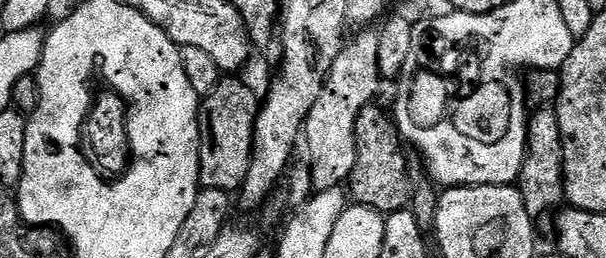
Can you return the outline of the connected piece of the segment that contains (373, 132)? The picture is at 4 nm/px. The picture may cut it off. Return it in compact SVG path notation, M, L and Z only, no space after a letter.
M379 103L367 105L357 119L357 135L359 147L357 163L349 182L350 200L356 205L376 209L384 215L408 208L417 181L416 178L411 178L411 161L406 153L408 150L403 138L399 136L394 116L388 110L386 113Z

